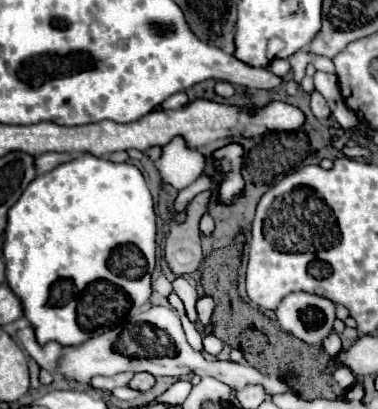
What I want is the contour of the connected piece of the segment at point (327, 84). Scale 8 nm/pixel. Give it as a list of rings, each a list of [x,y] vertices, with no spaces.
[[[316,72],[314,74],[314,86],[316,90],[330,102],[336,102],[340,100],[340,84],[338,84],[338,78],[334,74],[328,74],[328,72]]]

